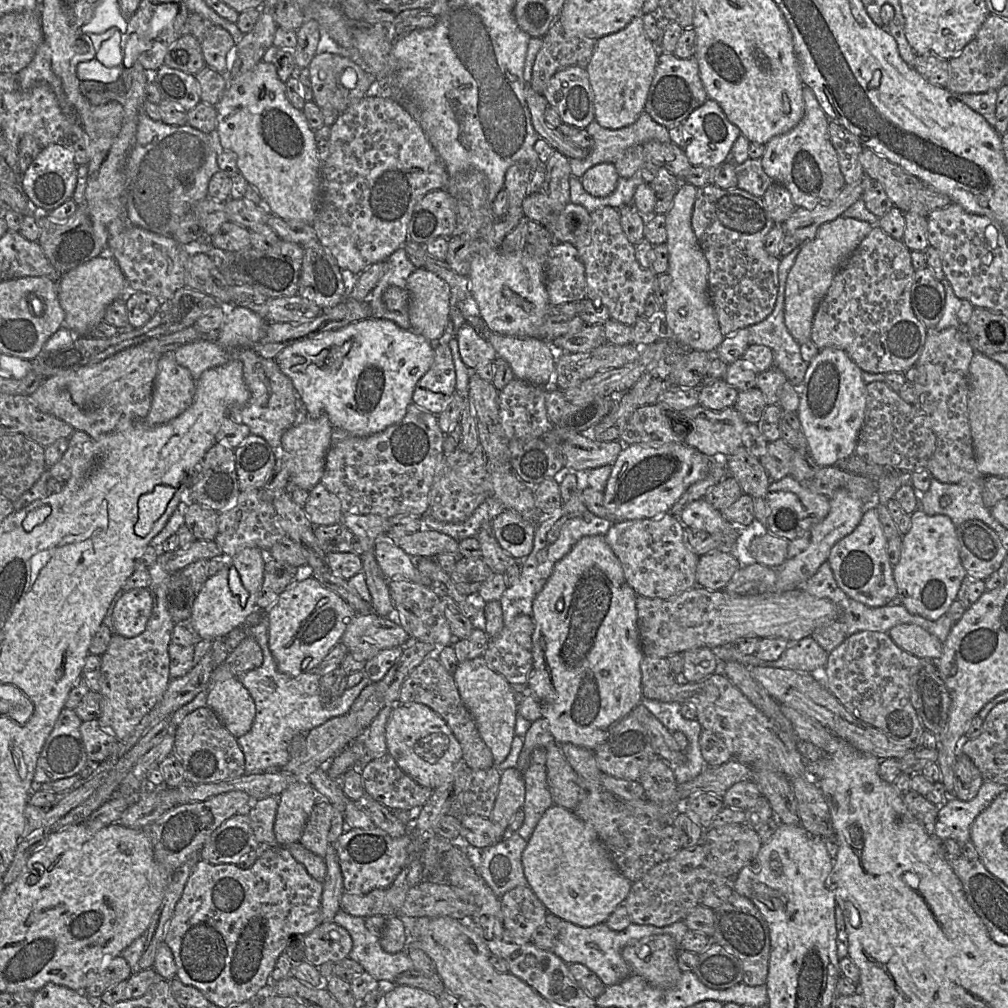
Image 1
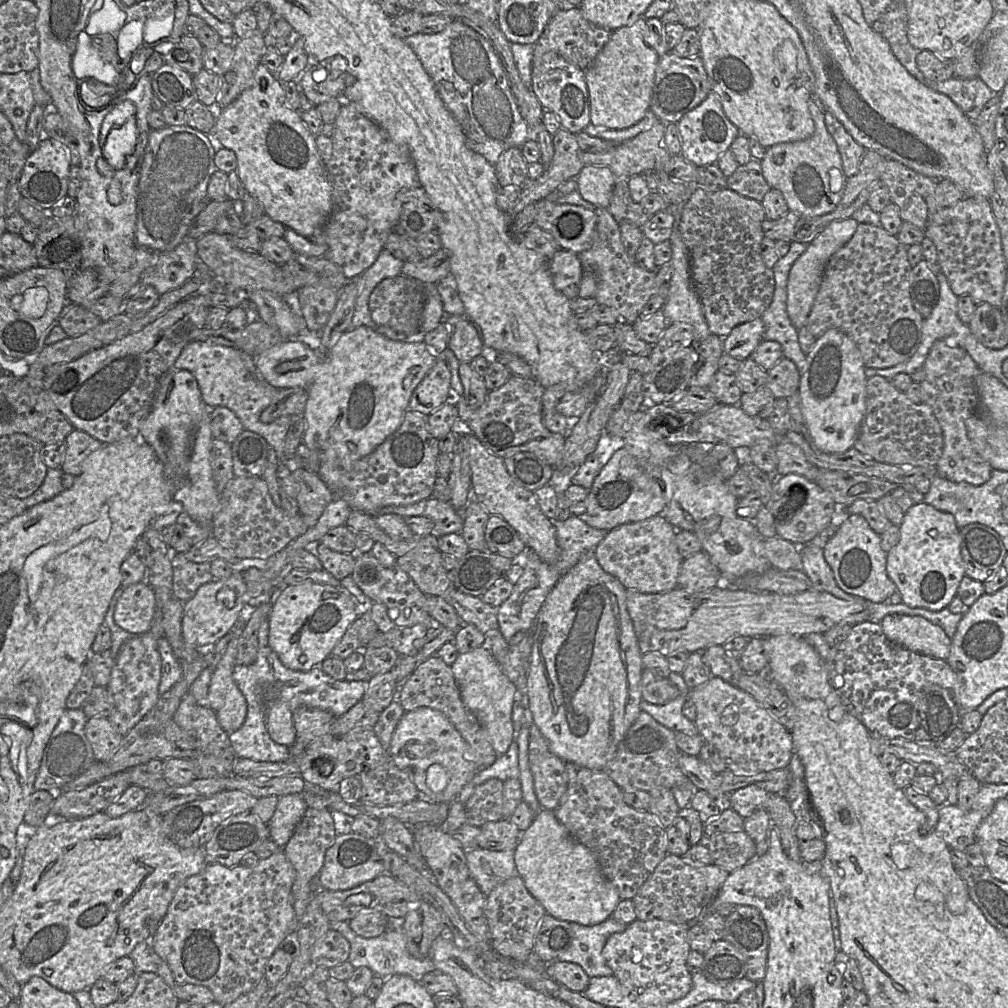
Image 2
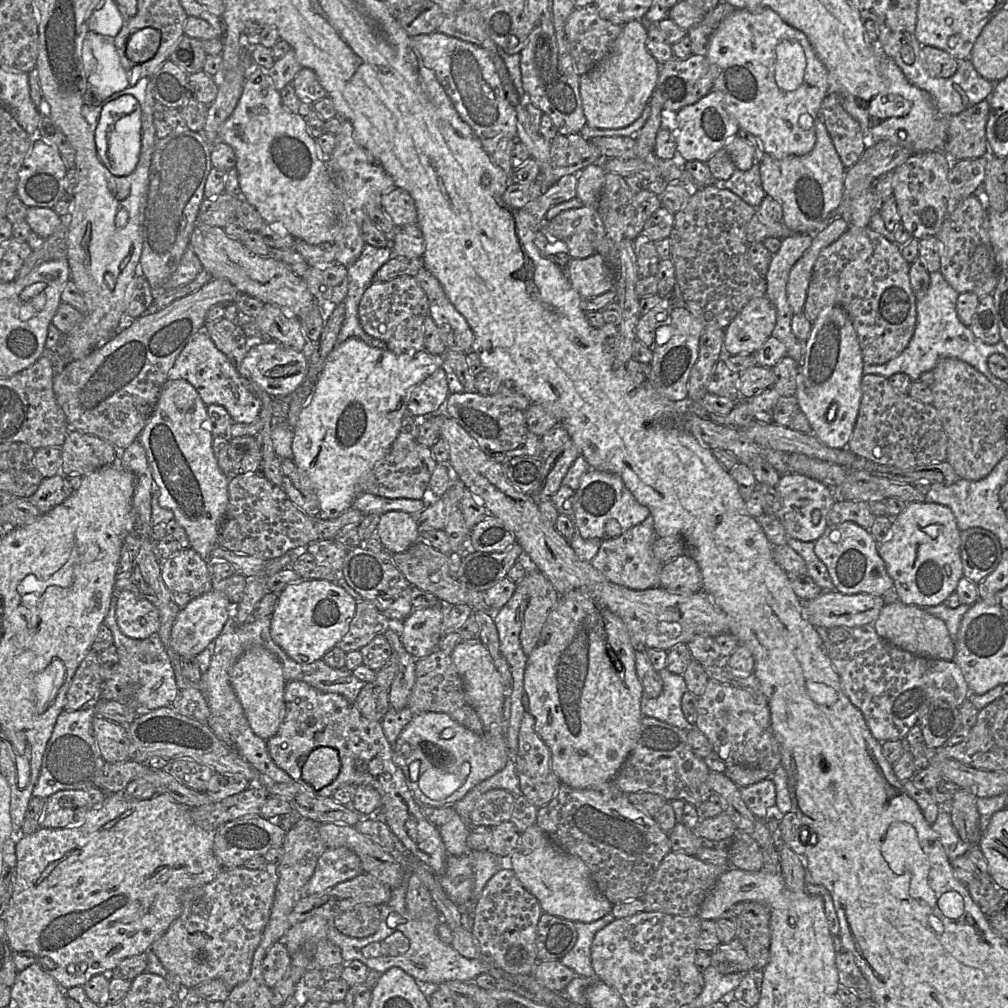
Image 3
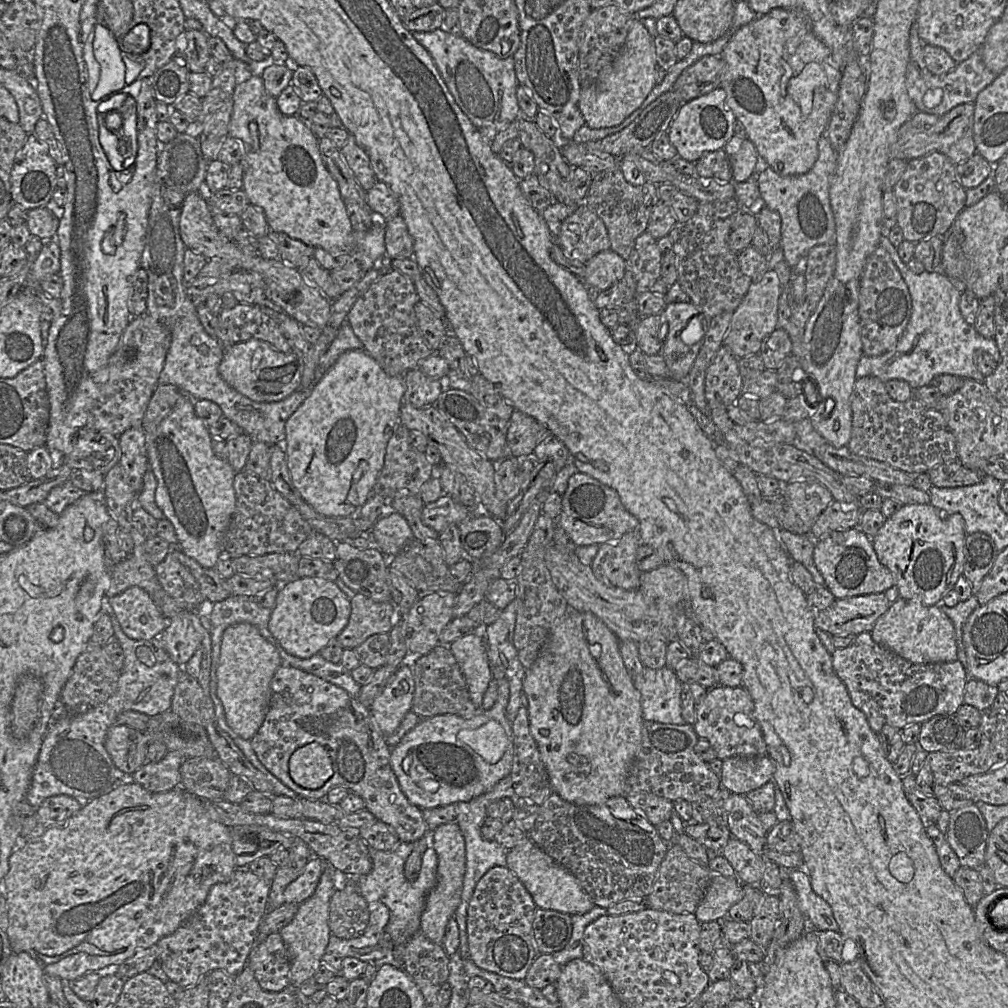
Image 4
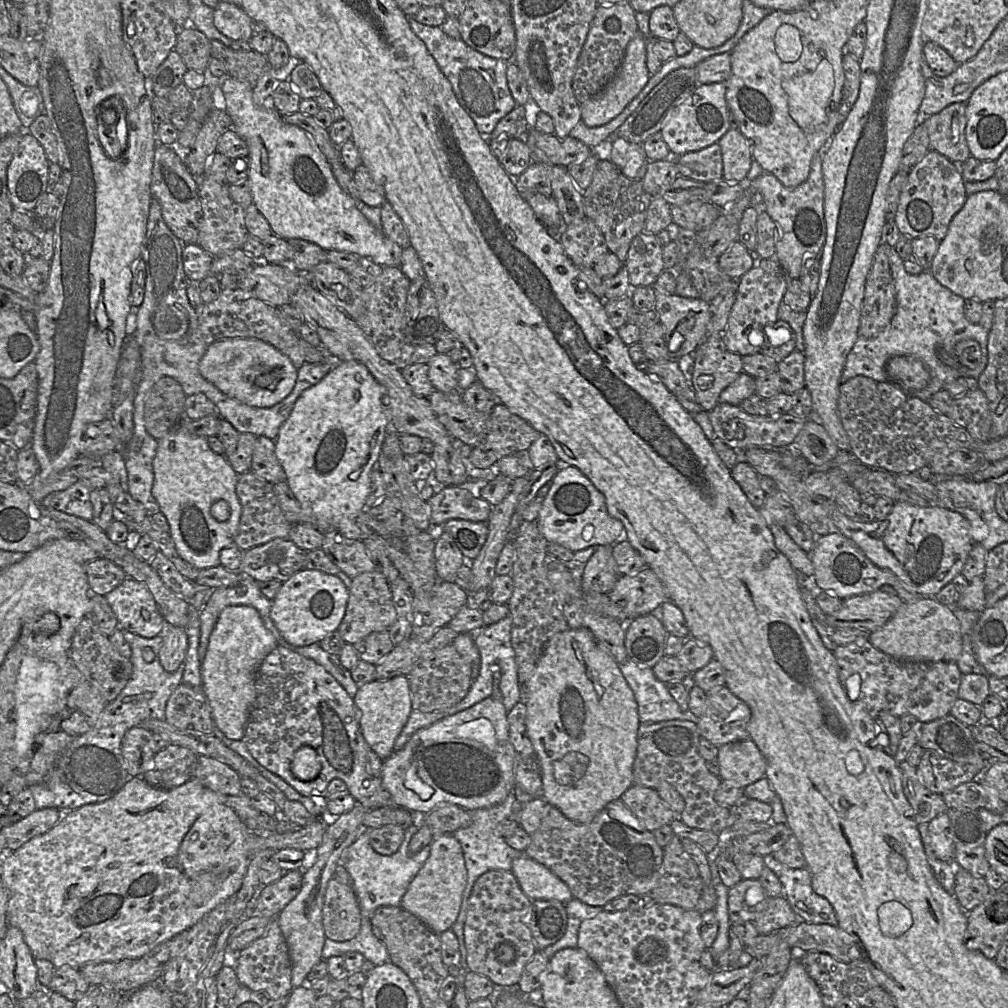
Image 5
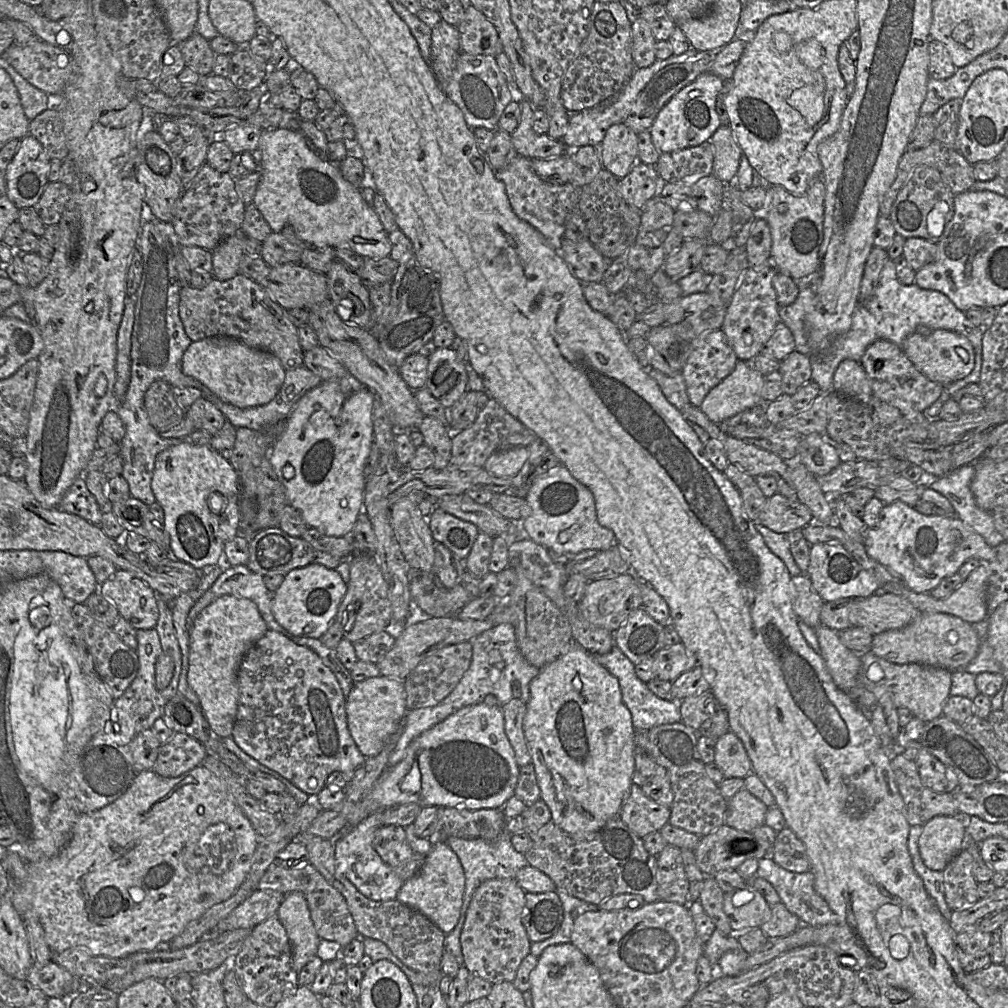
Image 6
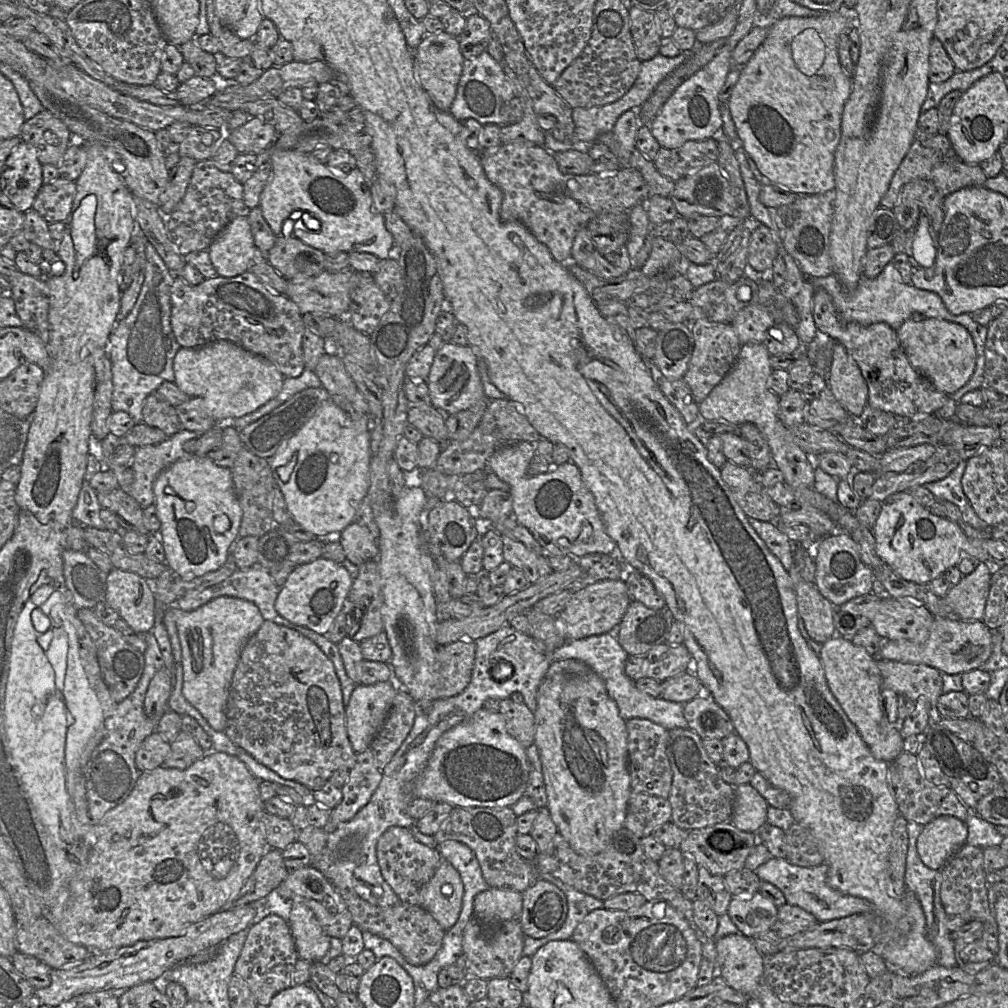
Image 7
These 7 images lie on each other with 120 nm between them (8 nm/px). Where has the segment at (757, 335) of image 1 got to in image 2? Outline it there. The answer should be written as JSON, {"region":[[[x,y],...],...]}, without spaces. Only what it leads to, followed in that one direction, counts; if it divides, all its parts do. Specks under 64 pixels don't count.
{"region":[[[791,242],[787,254],[775,263],[772,268],[775,280],[773,298],[761,316],[764,323],[762,340],[778,342],[783,356],[794,362],[800,375],[805,370],[806,355],[798,342],[798,330],[792,325],[787,313],[787,279],[793,263],[805,252],[808,245]]]}

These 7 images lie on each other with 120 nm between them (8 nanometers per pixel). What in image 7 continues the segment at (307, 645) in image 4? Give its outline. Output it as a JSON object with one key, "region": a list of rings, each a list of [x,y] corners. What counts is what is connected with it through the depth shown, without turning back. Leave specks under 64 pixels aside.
{"region":[[[319,557],[293,569],[276,598],[275,610],[291,623],[324,635],[332,627],[352,583],[353,579],[342,564]]]}

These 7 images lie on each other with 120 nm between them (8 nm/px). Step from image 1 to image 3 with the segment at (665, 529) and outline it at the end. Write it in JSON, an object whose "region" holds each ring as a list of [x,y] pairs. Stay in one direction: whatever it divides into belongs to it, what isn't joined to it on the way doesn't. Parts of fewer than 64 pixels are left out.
{"region":[[[651,520],[638,524],[620,536],[602,540],[591,565],[609,581],[633,590],[659,587],[659,576],[663,566],[654,556],[652,546],[657,536]]]}

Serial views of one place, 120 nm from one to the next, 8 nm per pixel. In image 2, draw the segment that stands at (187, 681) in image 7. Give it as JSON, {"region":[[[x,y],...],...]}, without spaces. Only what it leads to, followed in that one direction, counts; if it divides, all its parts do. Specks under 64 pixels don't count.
{"region":[[[274,700],[267,707],[267,730],[271,739],[281,745],[290,747],[296,739],[292,711],[281,700]]]}

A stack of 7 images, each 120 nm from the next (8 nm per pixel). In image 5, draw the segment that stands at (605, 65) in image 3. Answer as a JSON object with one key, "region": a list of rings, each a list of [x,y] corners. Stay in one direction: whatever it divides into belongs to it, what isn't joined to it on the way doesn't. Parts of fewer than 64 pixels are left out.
{"region":[[[638,33],[628,43],[619,71],[607,86],[598,94],[580,104],[581,120],[589,127],[601,126],[619,115],[627,104],[646,85],[650,73],[646,66],[646,40],[642,33]]]}

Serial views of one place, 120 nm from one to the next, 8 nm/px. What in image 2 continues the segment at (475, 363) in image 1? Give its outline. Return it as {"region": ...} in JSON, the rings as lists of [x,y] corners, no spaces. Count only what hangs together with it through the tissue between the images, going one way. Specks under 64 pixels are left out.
{"region":[[[444,312],[444,324],[448,334],[447,347],[460,363],[468,363],[482,355],[484,345],[477,327],[465,315],[448,315]]]}

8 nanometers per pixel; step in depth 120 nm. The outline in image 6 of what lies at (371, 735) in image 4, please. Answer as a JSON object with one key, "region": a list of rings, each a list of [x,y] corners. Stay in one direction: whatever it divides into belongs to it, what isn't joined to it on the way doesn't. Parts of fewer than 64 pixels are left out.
{"region":[[[268,629],[265,635],[256,641],[244,655],[238,669],[238,688],[238,708],[231,737],[245,753],[262,765],[278,772],[306,794],[317,796],[326,786],[326,781],[333,772],[342,773],[349,783],[355,773],[364,766],[366,758],[359,751],[348,728],[346,698],[342,688],[334,673],[323,663],[321,658],[308,647],[298,645],[283,634]]]}

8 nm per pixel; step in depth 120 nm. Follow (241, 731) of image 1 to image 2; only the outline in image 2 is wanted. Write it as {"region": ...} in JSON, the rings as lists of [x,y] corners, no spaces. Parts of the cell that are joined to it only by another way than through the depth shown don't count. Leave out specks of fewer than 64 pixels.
{"region":[[[246,604],[241,610],[237,623],[230,631],[231,640],[216,667],[208,691],[209,707],[216,713],[221,727],[227,734],[237,731],[247,715],[247,702],[233,680],[233,670],[239,638],[254,608]]]}

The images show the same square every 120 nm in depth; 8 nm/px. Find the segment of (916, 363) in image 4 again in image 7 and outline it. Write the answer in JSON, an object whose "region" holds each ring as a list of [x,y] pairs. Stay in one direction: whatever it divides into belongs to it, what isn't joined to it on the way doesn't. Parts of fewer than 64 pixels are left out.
{"region":[[[889,262],[875,278],[870,279],[862,274],[854,291],[845,290],[834,274],[827,277],[812,278],[811,283],[815,290],[819,288],[824,289],[831,296],[843,320],[856,322],[863,326],[884,322],[896,330],[907,319],[912,318],[913,313],[920,313],[925,318],[938,318],[961,324],[972,336],[976,349],[976,364],[969,381],[949,397],[959,403],[964,394],[972,390],[980,389],[984,385],[987,326],[975,322],[968,313],[960,315],[951,314],[945,307],[941,297],[935,292],[918,289],[912,284],[904,283],[893,262]]]}

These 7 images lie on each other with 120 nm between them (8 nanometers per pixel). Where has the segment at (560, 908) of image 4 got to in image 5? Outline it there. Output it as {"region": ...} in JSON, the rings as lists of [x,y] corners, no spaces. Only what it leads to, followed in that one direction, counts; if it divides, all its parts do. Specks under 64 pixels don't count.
{"region":[[[521,855],[512,862],[512,873],[530,900],[557,900],[565,904],[573,898],[568,886],[544,865]]]}

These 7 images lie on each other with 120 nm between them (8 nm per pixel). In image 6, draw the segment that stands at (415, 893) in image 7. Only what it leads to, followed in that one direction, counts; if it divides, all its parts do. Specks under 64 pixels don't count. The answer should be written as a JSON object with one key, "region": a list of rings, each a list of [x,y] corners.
{"region":[[[398,825],[382,826],[378,829],[373,847],[404,882],[417,874],[426,857],[410,847],[405,828]]]}

